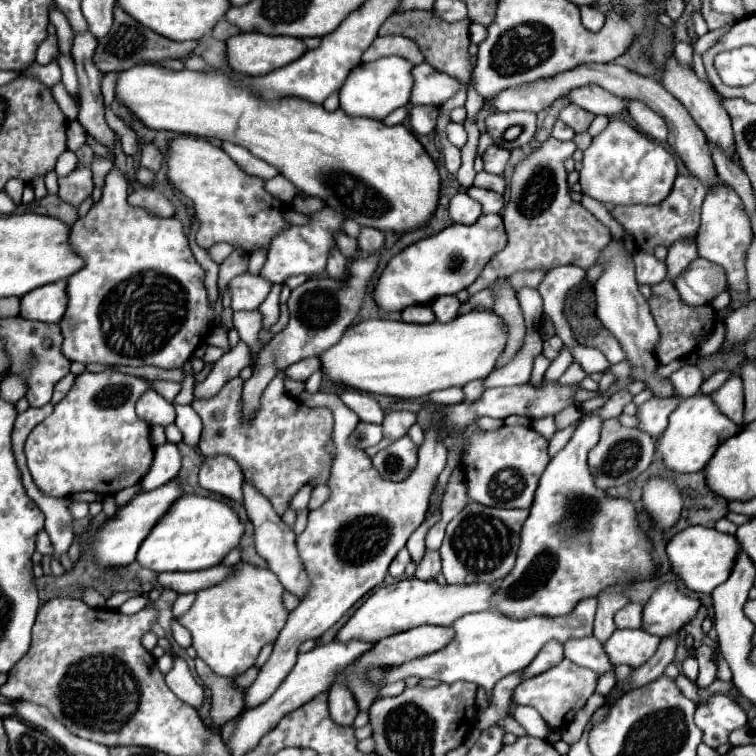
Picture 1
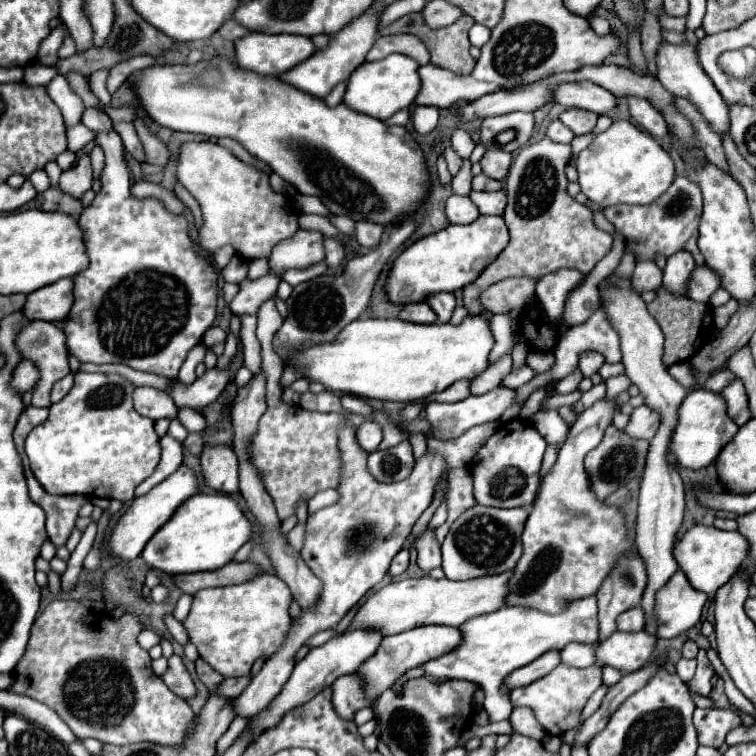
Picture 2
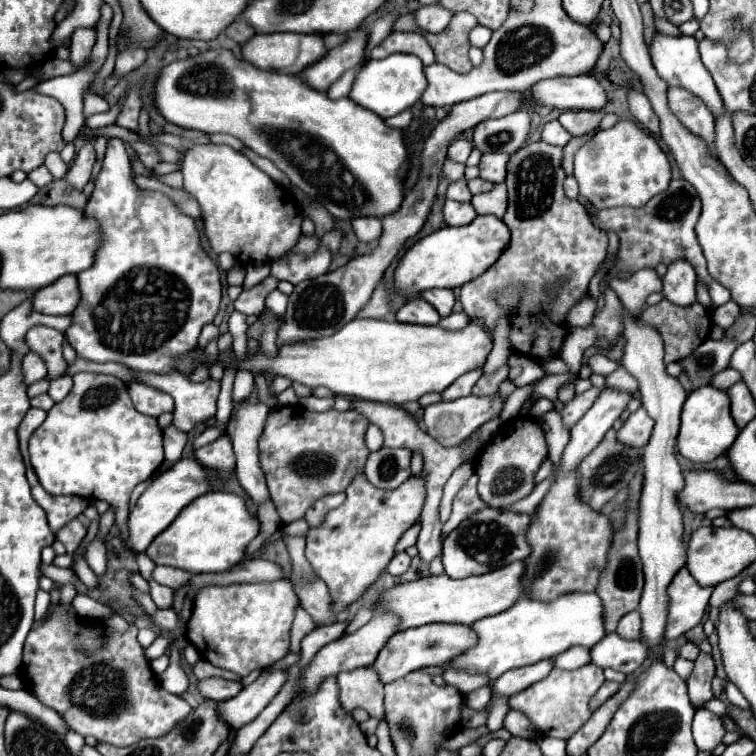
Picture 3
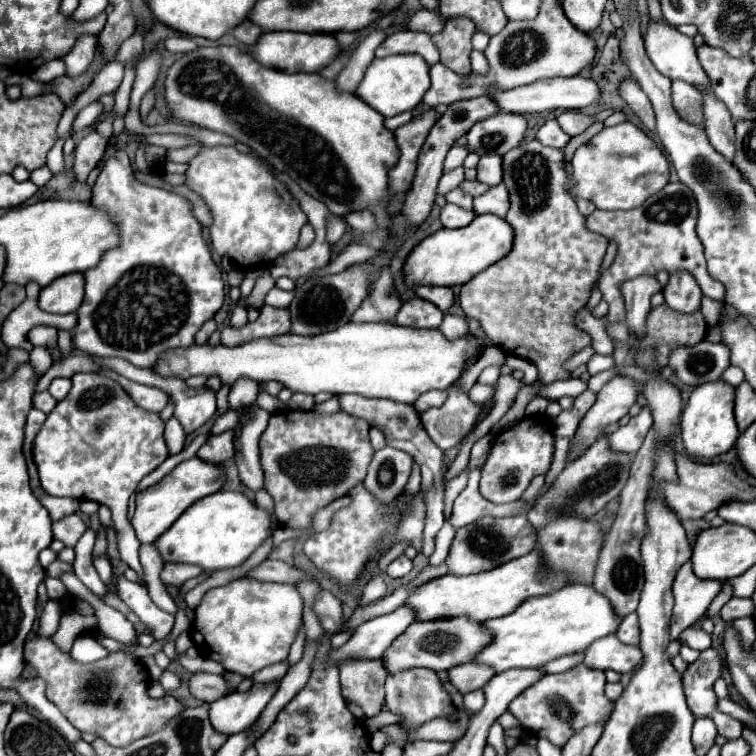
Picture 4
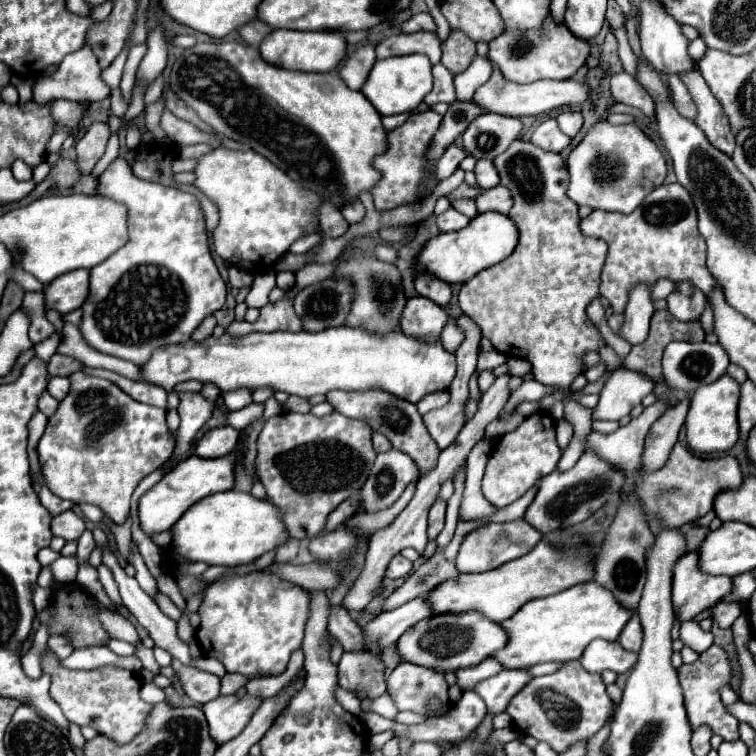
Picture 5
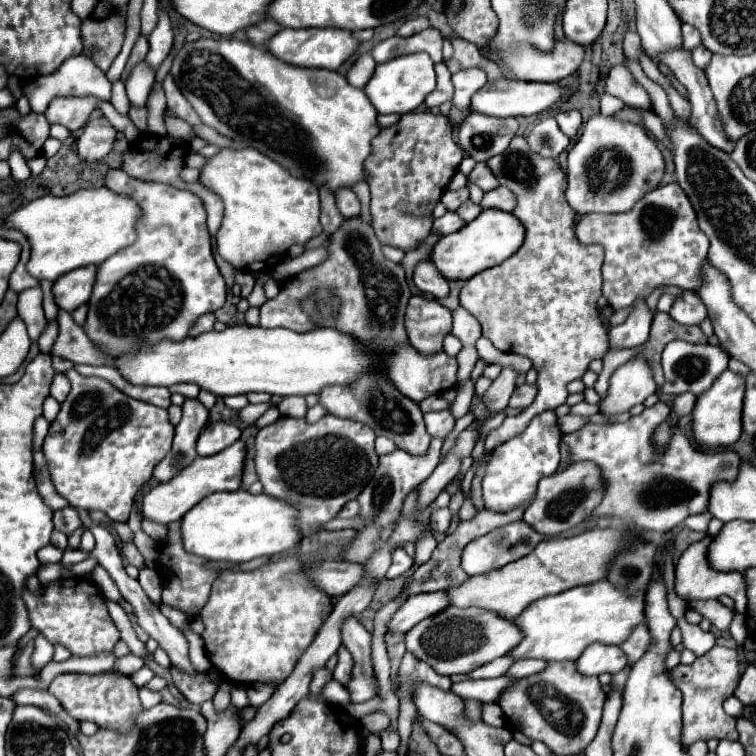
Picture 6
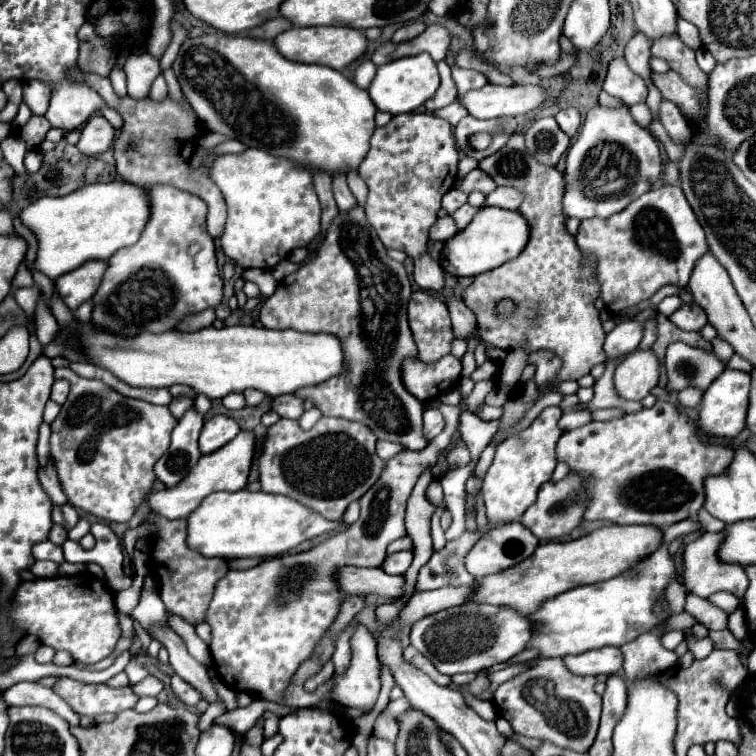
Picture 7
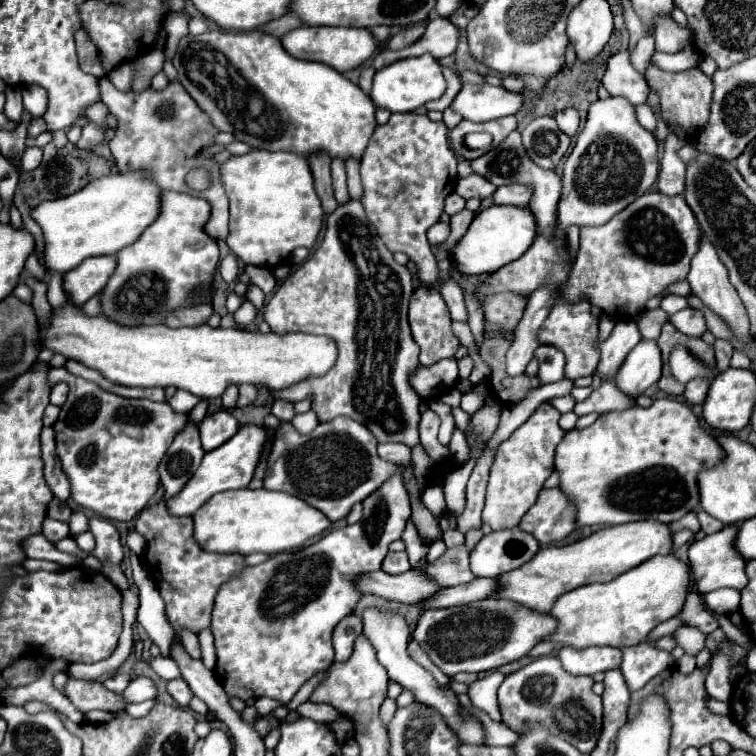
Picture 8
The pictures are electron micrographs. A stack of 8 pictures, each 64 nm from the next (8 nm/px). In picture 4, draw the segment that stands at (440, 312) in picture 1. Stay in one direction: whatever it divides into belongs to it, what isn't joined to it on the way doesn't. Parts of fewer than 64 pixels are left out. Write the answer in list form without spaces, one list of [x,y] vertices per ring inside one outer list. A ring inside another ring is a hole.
[[[418,286],[416,288],[416,296],[436,304],[442,312],[446,312],[452,306],[452,302],[454,302],[452,288],[446,288],[446,286]]]

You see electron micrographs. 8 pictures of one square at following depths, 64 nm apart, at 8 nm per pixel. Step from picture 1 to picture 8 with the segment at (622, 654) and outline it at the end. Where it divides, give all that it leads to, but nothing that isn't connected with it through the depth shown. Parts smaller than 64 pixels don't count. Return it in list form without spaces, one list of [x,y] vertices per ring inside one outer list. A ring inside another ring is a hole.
[[[562,648],[558,658],[566,672],[574,676],[592,676],[596,672],[608,672],[620,668],[622,650],[620,648],[584,648],[576,652],[574,648]]]

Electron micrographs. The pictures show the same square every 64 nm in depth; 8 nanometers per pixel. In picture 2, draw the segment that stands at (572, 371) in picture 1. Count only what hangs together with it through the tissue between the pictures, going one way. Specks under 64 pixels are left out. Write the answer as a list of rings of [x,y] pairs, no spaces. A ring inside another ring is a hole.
[[[576,370],[576,372],[568,374],[568,378],[560,380],[560,382],[556,384],[556,388],[554,388],[554,390],[556,390],[556,394],[570,394],[570,392],[574,392],[574,390],[578,388],[580,380],[582,380],[582,372],[580,372],[580,370]]]

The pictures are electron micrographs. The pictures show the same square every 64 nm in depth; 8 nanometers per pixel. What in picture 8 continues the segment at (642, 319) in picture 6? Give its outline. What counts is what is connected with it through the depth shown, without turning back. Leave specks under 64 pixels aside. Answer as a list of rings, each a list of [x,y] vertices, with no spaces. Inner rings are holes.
[[[616,322],[612,334],[600,346],[600,362],[596,366],[596,374],[602,380],[614,380],[620,364],[640,340],[642,336],[636,322]]]

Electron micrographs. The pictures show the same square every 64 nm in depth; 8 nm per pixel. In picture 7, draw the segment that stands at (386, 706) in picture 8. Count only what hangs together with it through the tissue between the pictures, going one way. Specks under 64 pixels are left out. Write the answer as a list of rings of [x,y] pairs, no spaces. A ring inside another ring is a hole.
[[[382,710],[376,718],[376,724],[374,724],[374,734],[380,736],[380,738],[386,738],[390,742],[396,740],[396,734],[398,734],[398,726],[396,726],[396,720],[392,716],[388,716],[386,710]]]

